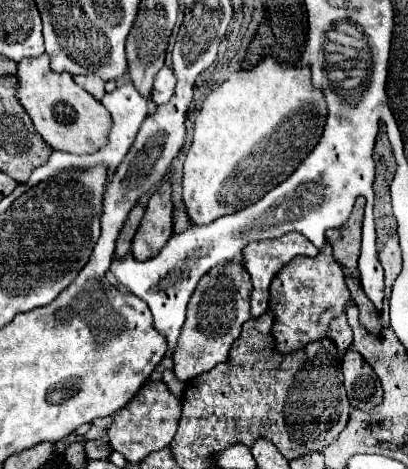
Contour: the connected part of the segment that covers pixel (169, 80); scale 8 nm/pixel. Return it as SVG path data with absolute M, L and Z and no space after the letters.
M163 67L157 75L155 75L155 83L153 83L153 91L151 91L151 107L155 105L163 105L169 101L169 97L173 95L175 89L175 77L173 71L169 67Z

